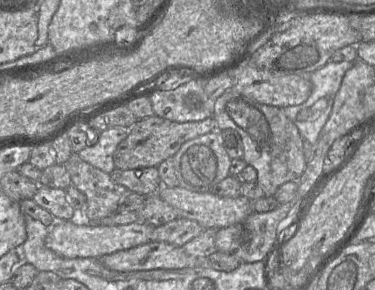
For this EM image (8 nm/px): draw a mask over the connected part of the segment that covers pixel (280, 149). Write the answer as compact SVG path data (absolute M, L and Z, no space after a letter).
M232 88L215 101L213 118L217 131L233 129L239 133L244 147L243 160L257 171L256 182L265 197L274 196L281 185L302 176L307 165L303 138L295 123L280 108L260 104Z

